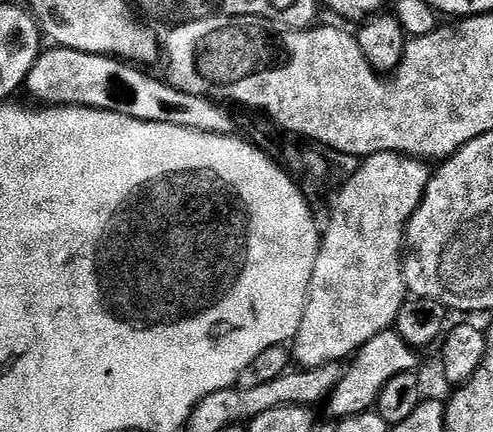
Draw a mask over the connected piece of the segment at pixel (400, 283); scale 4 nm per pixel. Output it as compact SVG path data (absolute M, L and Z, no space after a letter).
M377 153L365 158L362 165L342 185L330 222L320 237L316 267L312 267L312 283L306 296L304 315L298 334L292 342L292 357L301 368L315 369L324 363L345 362L353 358L368 339L376 339L385 329L394 329L400 307L408 300L406 280L402 274L402 258L406 243L406 225L420 207L430 182L431 166L425 160L406 157L403 153Z

